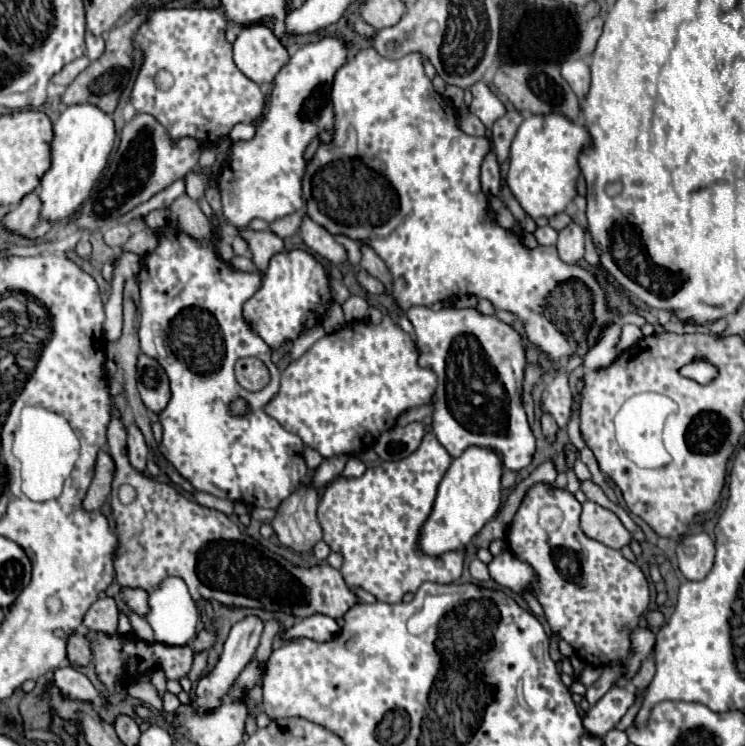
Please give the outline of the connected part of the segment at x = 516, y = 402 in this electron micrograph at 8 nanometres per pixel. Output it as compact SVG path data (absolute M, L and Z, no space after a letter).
M415 306L407 310L407 318L415 326L419 364L433 368L439 378L437 392L433 396L433 432L441 446L453 458L457 458L467 446L487 446L499 450L503 456L503 466L509 470L521 470L529 466L535 452L535 436L529 428L521 402L521 382L525 372L521 336L495 316L483 316L473 308L431 310L427 306Z

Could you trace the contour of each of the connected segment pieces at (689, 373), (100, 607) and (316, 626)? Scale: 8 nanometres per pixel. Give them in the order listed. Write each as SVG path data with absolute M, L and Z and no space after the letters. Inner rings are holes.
M695 360L693 364L683 366L681 374L687 378L693 378L699 384L707 384L707 382L711 382L711 378L715 378L715 366L711 366L705 360Z
M101 596L87 612L85 616L85 626L91 630L99 630L99 632L113 632L117 628L117 604L113 598L109 596Z
M313 614L309 618L299 620L293 628L289 628L285 638L311 638L317 642L329 642L331 638L335 638L337 632L339 626L331 616Z

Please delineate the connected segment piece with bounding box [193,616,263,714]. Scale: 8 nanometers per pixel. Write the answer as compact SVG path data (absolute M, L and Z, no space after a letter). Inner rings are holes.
M247 616L241 622L237 622L231 632L229 638L223 646L223 654L217 662L217 666L213 668L211 674L207 674L205 678L201 678L197 682L197 690L195 690L195 712L197 714L205 714L207 706L221 706L223 702L223 694L227 694L227 690L231 688L231 682L235 682L235 678L239 676L239 672L243 670L243 666L247 666L247 662L255 656L255 650L259 646L259 638L263 632L263 620L257 616Z

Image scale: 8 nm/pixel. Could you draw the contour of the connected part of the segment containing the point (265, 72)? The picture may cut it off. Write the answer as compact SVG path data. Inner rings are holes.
M247 24L233 42L237 68L257 84L273 82L275 74L287 64L289 54L265 24Z

